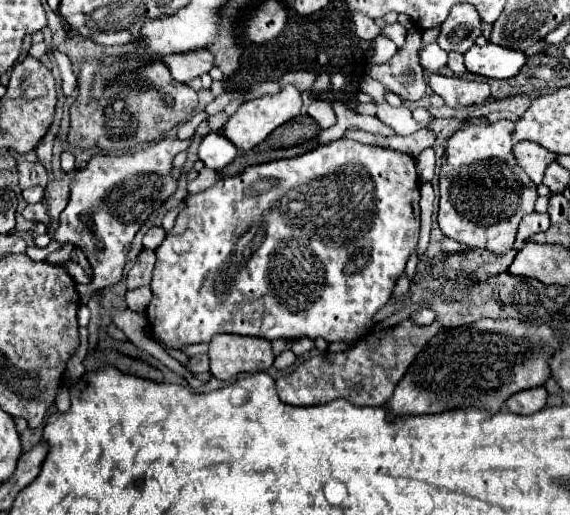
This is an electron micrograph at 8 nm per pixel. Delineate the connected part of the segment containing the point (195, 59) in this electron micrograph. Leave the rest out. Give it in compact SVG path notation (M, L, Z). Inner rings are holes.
M198 49L190 53L172 53L164 57L164 63L170 69L174 81L188 83L190 79L200 77L214 67L214 55L206 49Z

